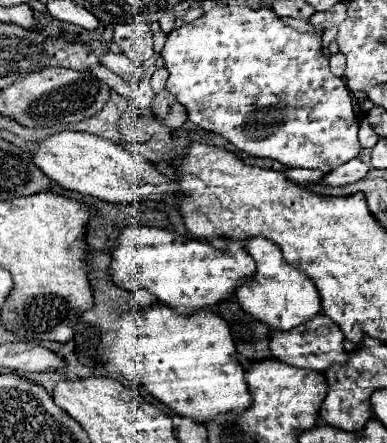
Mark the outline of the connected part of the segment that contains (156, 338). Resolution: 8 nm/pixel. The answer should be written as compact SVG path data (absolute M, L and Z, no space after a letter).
M161 304L145 310L131 310L121 318L115 338L111 362L125 378L141 382L151 396L169 406L177 416L187 416L199 424L207 424L217 414L233 412L241 416L245 410L249 410L251 392L245 382L245 368L237 360L237 348L227 322L215 312L197 312L195 316L185 318Z

